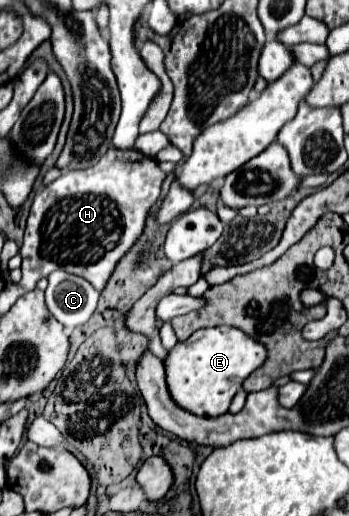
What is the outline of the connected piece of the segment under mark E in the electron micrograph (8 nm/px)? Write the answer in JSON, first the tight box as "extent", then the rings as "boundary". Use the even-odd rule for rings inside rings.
{"extent":[166,326,268,416],"boundary":[[[214,326],[196,330],[188,340],[178,342],[168,352],[166,382],[168,390],[184,410],[190,410],[196,416],[222,416],[228,412],[228,406],[242,388],[244,380],[258,370],[268,358],[264,344],[256,342],[248,334],[232,326]]]}

